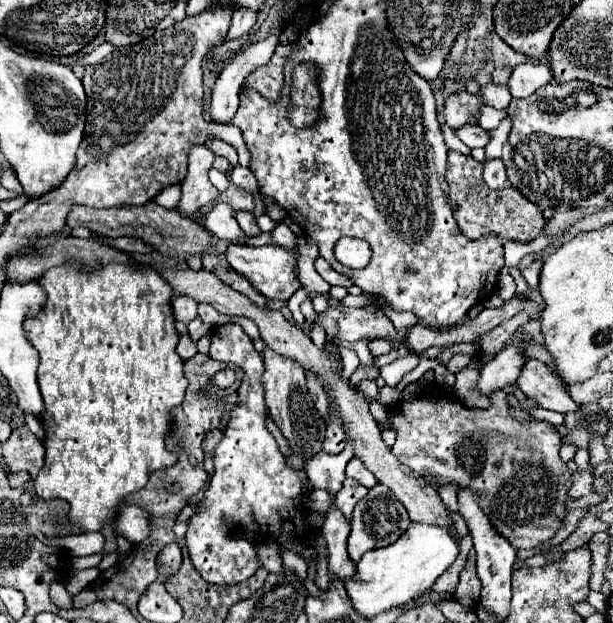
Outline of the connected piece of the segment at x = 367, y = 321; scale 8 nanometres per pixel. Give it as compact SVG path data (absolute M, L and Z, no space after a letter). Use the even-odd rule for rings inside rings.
M331 300L331 302L329 302L329 308L327 308L323 314L319 314L319 320L317 320L317 322L325 326L327 336L329 336L329 340L331 340L333 344L337 344L337 346L341 346L341 348L353 350L353 352L359 356L361 364L371 364L371 362L375 360L377 366L385 366L385 364L397 360L397 358L409 354L409 352L405 352L405 348L401 348L401 340L397 340L397 332L395 332L395 328L393 328L391 320L389 320L383 312L373 312L373 310L369 310L369 308L347 308L347 306L341 306L337 300ZM373 338L391 338L391 340L393 340L393 342L391 342L391 344L393 344L393 350L391 350L389 354L385 354L385 356L373 358L371 352L369 352L369 342L371 342Z

